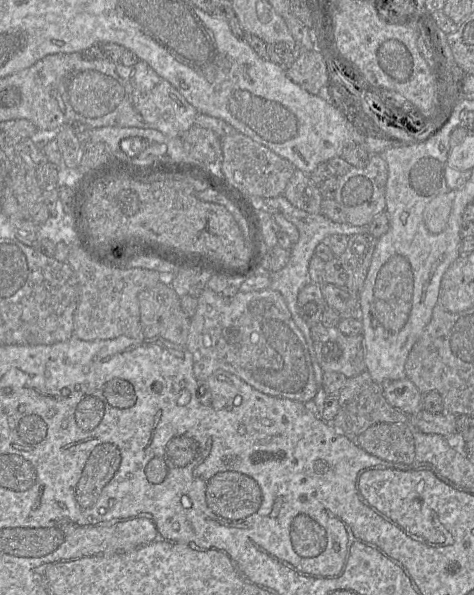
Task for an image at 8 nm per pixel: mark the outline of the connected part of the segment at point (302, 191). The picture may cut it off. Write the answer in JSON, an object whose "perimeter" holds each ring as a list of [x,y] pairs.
{"perimeter":[[[295,170],[290,178],[283,196],[296,208],[310,214],[321,213],[323,200],[318,186],[312,182],[308,174]]]}

